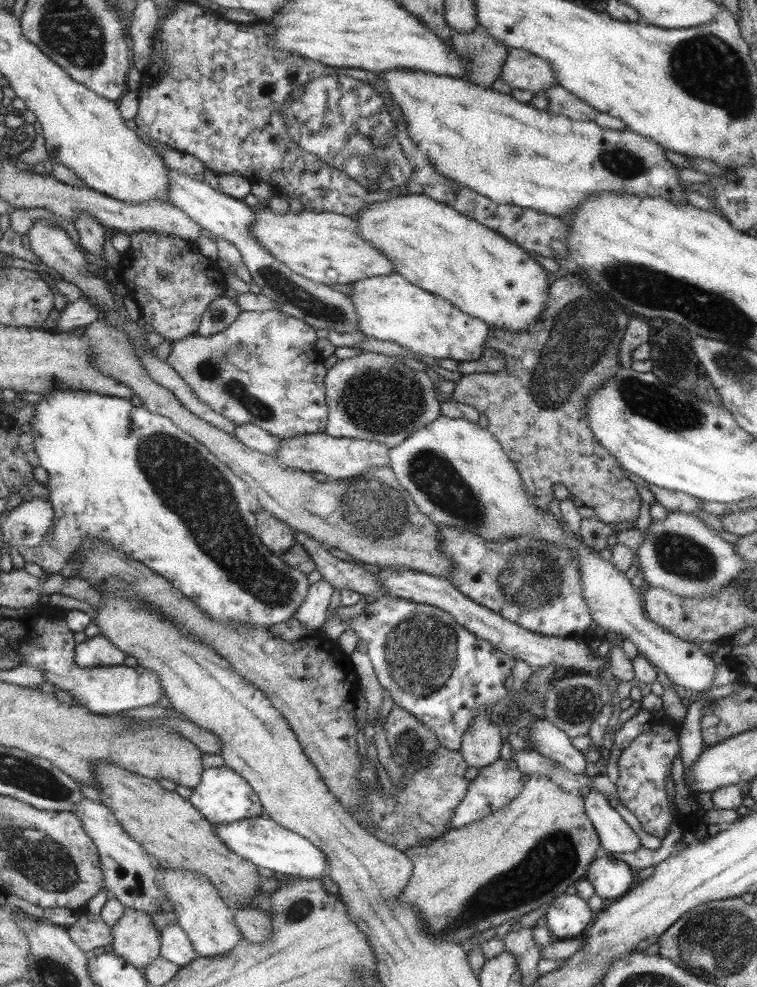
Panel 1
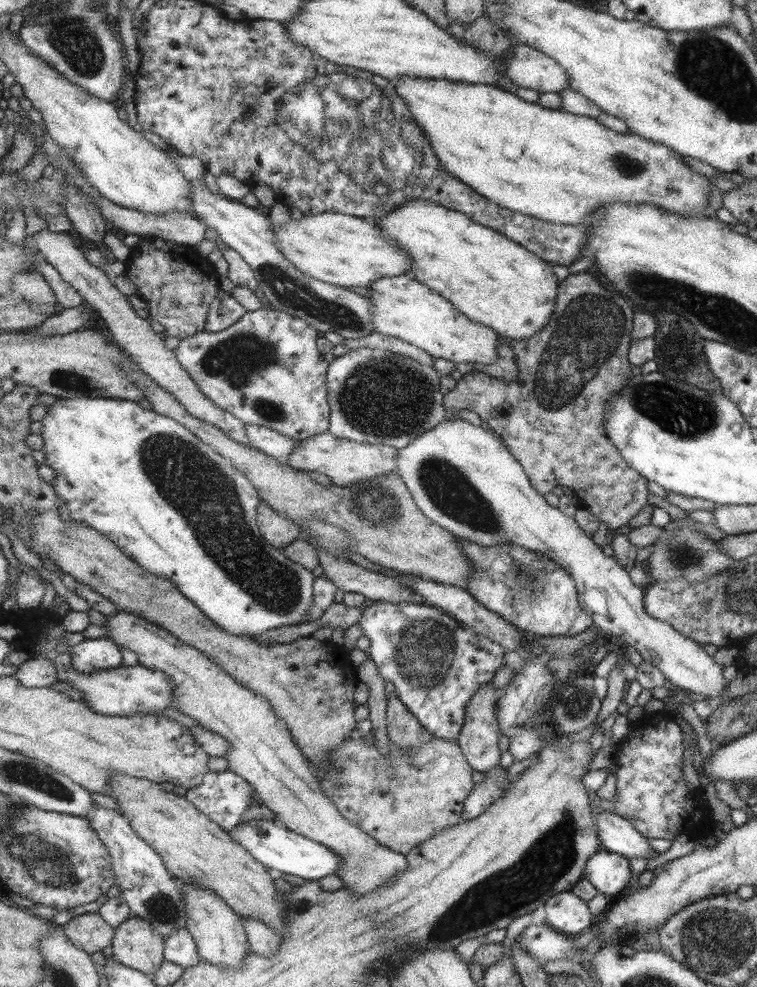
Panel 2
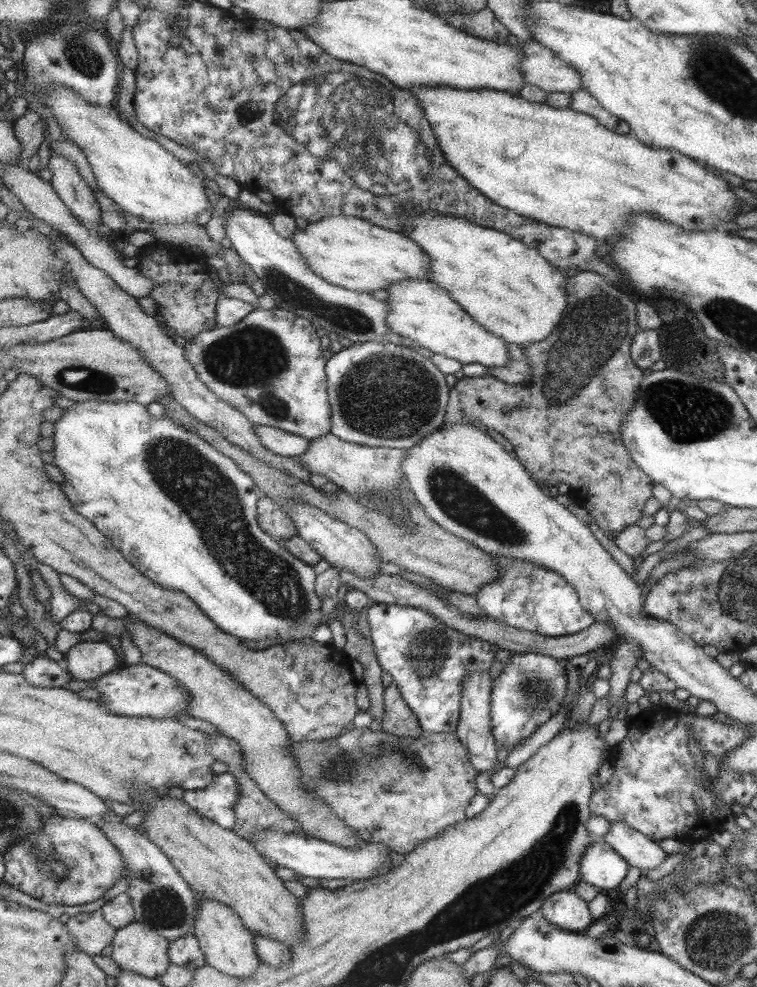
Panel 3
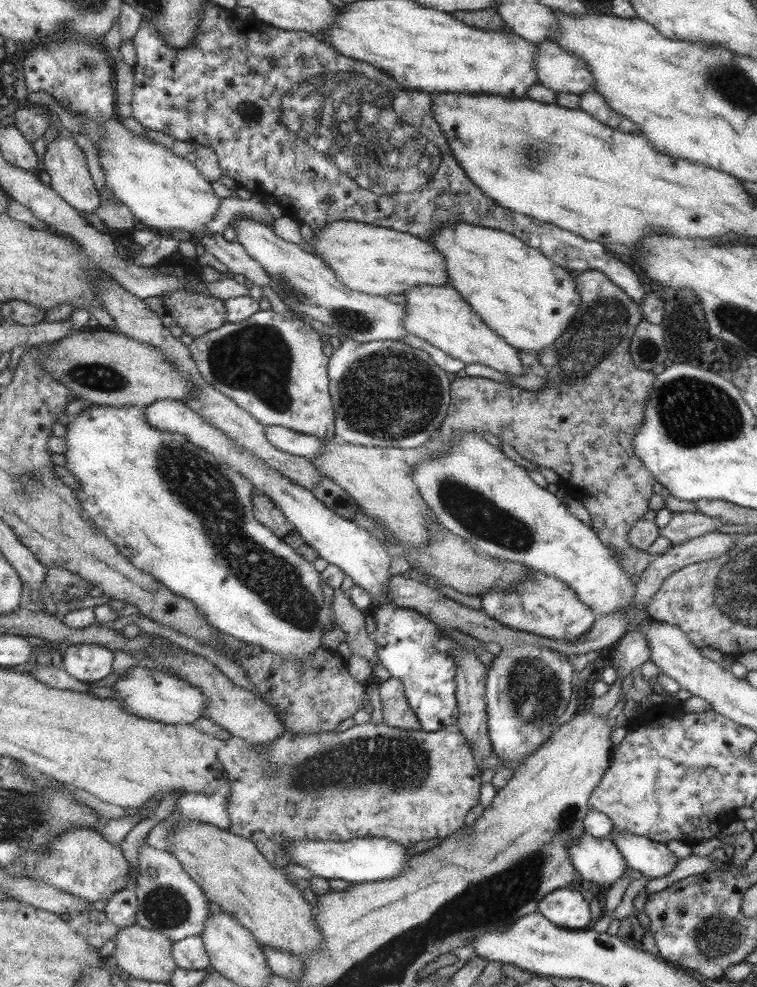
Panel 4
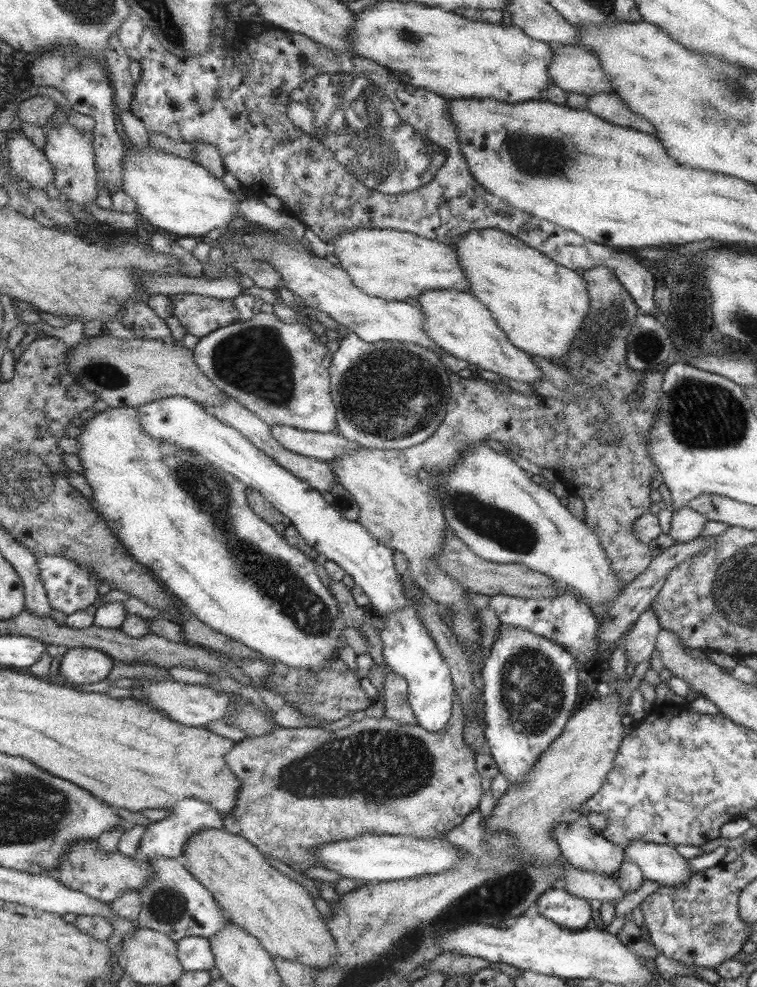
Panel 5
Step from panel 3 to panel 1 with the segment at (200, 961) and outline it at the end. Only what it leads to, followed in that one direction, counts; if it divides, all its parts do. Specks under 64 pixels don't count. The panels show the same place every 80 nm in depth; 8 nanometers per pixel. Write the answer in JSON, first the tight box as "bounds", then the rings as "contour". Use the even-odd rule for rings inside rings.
{"bounds":[161,924,200,967],"contour":[[[171,924],[162,930],[161,956],[180,967],[191,964],[200,957],[190,936],[179,924]]]}

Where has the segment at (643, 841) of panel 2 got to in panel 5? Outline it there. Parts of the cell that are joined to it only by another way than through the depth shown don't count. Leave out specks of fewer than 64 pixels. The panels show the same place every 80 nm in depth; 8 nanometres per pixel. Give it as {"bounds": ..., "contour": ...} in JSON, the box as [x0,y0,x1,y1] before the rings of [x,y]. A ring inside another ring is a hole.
{"bounds":[622,842,695,887],"contour":[[[634,842],[622,852],[631,863],[638,865],[645,880],[652,880],[660,887],[678,885],[695,873],[686,865],[687,860],[668,845]]]}

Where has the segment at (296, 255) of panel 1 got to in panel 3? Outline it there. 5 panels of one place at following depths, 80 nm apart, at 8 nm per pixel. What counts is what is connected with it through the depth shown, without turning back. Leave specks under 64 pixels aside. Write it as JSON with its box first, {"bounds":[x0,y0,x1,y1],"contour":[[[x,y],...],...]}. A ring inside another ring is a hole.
{"bounds":[290,216,430,292],"contour":[[[354,216],[323,217],[306,227],[295,227],[290,241],[323,280],[355,292],[386,289],[401,279],[428,280],[430,274],[430,260],[410,237]]]}

